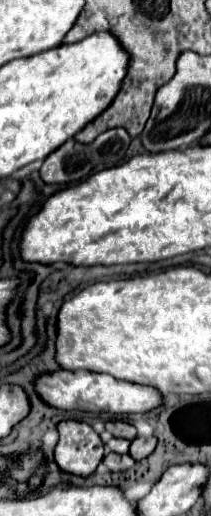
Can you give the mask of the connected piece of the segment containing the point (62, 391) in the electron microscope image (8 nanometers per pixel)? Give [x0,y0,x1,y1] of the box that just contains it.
[33,370,163,414]

